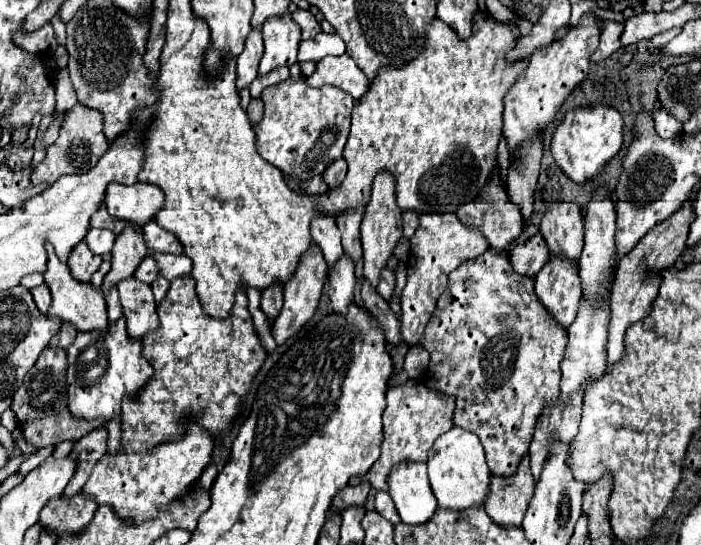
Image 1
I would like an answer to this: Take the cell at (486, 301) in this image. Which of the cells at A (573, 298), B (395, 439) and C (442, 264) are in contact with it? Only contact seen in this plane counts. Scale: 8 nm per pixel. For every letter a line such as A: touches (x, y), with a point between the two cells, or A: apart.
A: touches (545, 309)
B: touches (445, 394)
C: touches (445, 289)

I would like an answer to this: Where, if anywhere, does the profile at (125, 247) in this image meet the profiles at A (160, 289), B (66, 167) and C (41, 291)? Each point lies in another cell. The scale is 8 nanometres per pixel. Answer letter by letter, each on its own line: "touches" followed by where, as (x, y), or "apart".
A: apart
B: apart
C: apart

